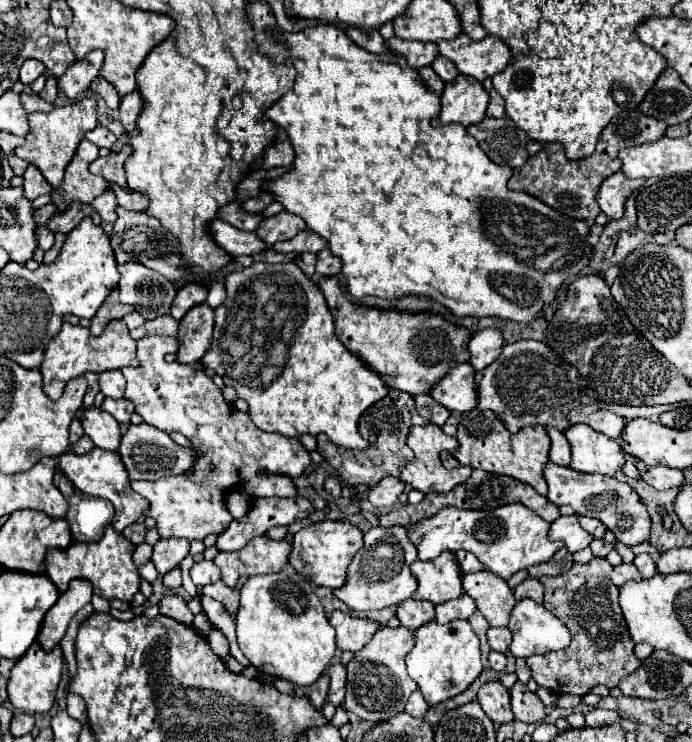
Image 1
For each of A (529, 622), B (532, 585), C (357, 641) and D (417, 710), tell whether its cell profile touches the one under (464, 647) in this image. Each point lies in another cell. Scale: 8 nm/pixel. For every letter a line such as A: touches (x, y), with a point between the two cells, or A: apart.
A: apart
B: apart
C: apart
D: touches (423, 697)

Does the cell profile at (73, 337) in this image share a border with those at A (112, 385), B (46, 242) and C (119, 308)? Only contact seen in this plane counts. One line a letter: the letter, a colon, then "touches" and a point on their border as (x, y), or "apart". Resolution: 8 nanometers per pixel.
A: touches (109, 370)
B: apart
C: touches (104, 328)

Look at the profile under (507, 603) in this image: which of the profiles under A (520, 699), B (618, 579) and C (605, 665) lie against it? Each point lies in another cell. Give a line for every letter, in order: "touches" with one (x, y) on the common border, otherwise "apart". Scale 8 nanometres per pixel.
A: apart
B: apart
C: apart

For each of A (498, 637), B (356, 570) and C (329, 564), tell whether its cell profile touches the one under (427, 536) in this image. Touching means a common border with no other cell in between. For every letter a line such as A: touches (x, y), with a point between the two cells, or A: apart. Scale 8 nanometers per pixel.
A: apart
B: touches (412, 542)
C: apart

